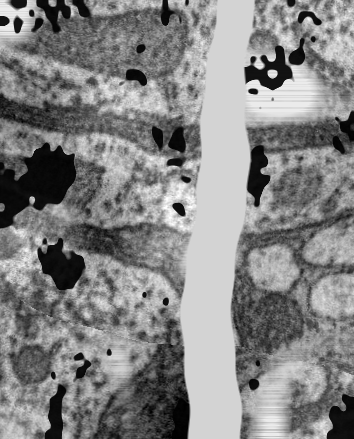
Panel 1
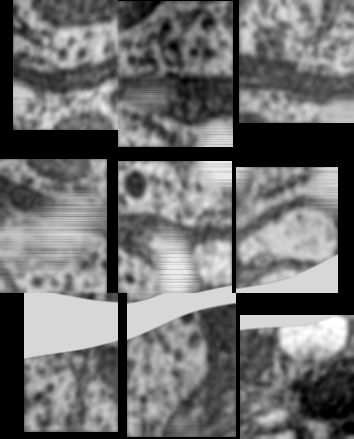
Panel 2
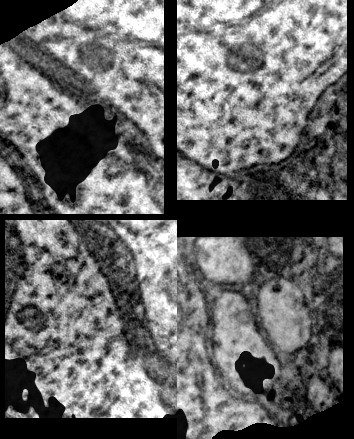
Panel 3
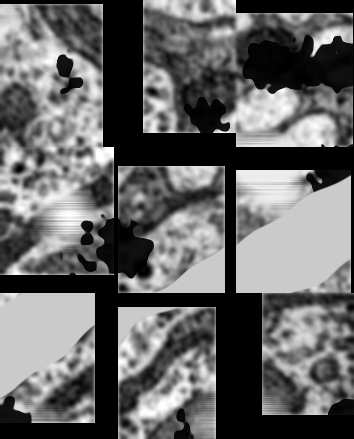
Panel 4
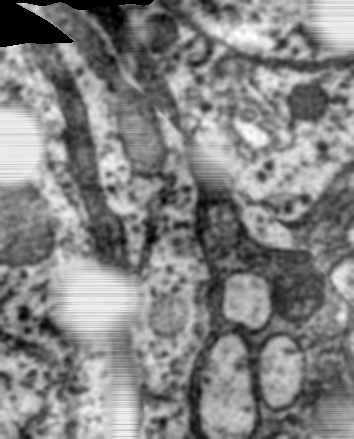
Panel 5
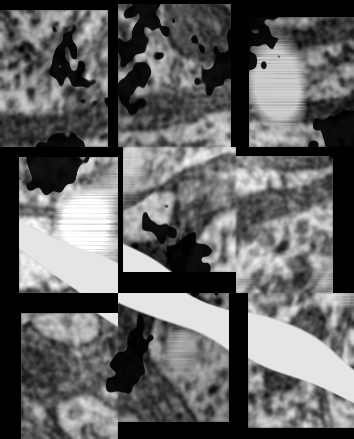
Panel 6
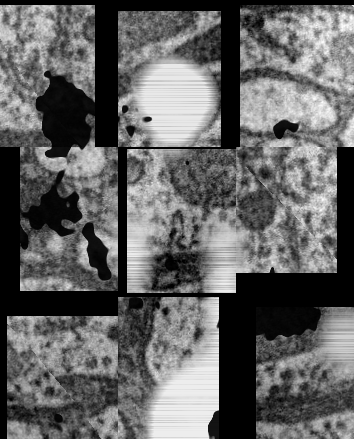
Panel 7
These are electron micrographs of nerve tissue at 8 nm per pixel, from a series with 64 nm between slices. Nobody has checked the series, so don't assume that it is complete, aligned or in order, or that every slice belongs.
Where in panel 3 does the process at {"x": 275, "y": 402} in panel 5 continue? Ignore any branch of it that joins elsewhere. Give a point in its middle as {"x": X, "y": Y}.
{"x": 283, "y": 312}

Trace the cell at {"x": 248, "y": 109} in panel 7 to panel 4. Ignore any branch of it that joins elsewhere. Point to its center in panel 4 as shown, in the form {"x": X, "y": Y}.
{"x": 307, "y": 142}

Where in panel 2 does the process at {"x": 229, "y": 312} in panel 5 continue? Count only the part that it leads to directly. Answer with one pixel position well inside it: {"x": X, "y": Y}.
{"x": 216, "y": 261}

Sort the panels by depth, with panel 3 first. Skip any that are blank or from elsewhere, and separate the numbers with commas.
3, 2, 4, 7, 1, 6, 5

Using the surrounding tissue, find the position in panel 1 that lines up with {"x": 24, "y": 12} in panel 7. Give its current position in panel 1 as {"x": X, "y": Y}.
{"x": 336, "y": 24}

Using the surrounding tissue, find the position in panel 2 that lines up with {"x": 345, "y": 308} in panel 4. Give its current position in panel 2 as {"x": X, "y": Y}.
{"x": 254, "y": 48}

